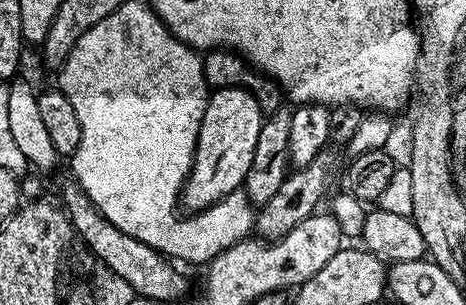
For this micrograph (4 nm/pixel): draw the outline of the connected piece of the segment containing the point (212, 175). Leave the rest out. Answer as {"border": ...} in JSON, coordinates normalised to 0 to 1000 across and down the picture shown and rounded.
{"border":[[[470,285],[451,308],[427,410],[414,538],[388,616],[386,662],[395,675],[399,666],[408,695],[438,692],[524,603],[530,554],[539,554],[539,515],[547,515],[547,462],[562,400],[556,331],[526,285]]]}

